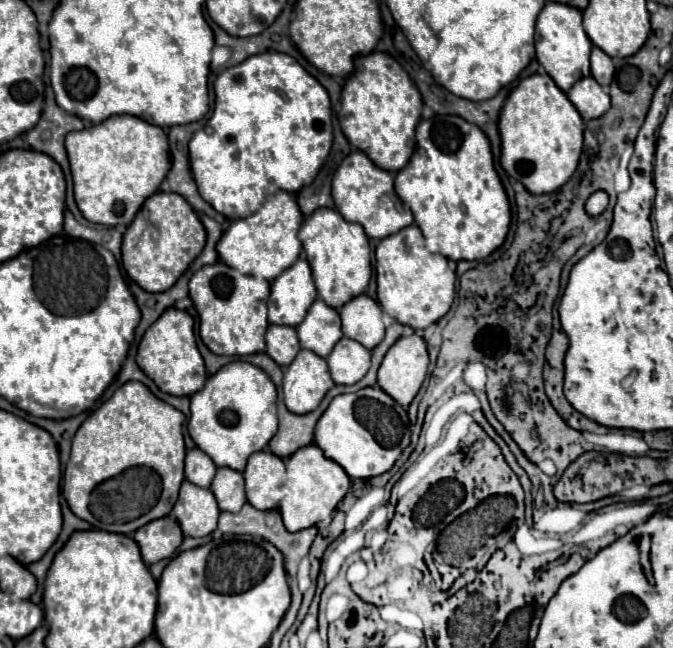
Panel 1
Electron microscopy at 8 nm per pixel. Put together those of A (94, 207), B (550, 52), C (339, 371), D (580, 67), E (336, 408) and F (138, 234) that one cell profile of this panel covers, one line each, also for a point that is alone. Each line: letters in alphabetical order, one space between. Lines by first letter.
A
B D
C
E
F

